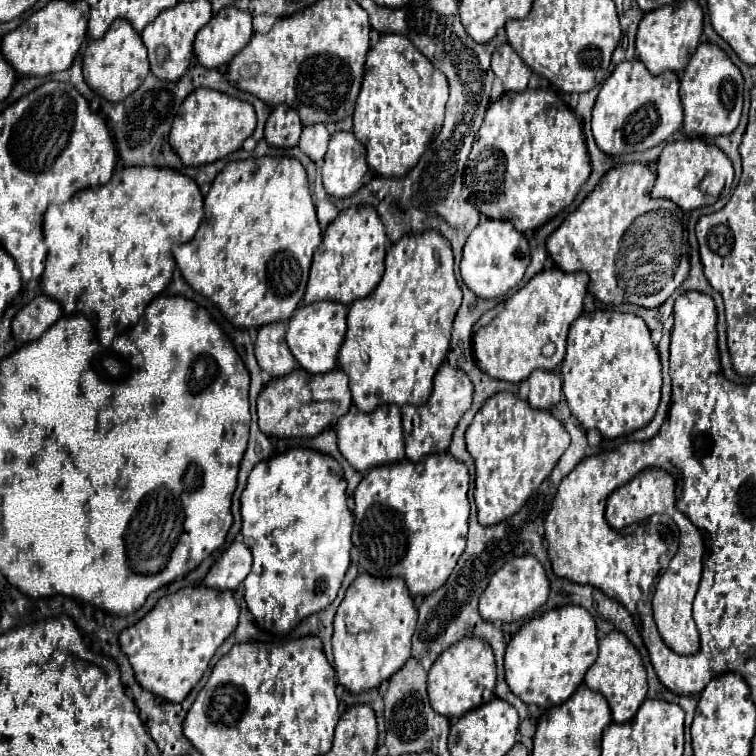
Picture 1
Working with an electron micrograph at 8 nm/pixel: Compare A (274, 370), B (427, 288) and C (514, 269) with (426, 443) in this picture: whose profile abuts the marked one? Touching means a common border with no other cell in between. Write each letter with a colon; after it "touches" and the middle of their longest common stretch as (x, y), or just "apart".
A: apart
B: touches (431, 391)
C: apart

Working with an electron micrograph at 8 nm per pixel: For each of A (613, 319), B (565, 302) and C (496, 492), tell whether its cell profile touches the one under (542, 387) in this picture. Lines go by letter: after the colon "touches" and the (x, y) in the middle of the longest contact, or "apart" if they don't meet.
A: touches (561, 384)
B: touches (542, 368)
C: touches (537, 408)

